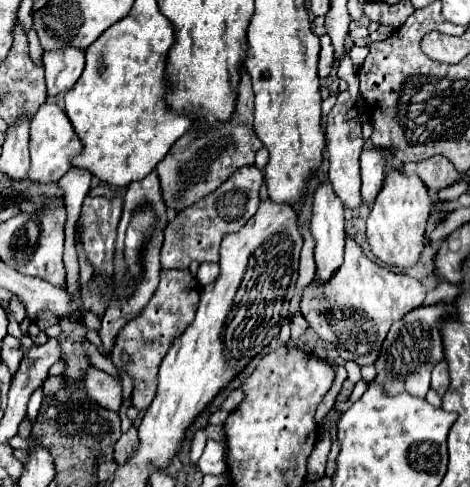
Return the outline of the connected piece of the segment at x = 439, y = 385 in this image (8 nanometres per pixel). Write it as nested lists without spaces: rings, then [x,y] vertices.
[[[440,361],[434,371],[432,371],[432,389],[442,395],[450,385],[450,375],[448,375],[448,363],[446,361]]]

